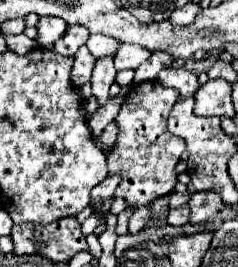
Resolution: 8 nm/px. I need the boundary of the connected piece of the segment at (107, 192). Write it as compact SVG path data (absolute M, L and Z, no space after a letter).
M112 175L112 177L106 177L98 187L94 187L92 189L92 201L96 201L96 199L108 199L108 197L112 197L114 195L114 191L116 191L116 187L118 187L118 183L120 183L120 175Z

